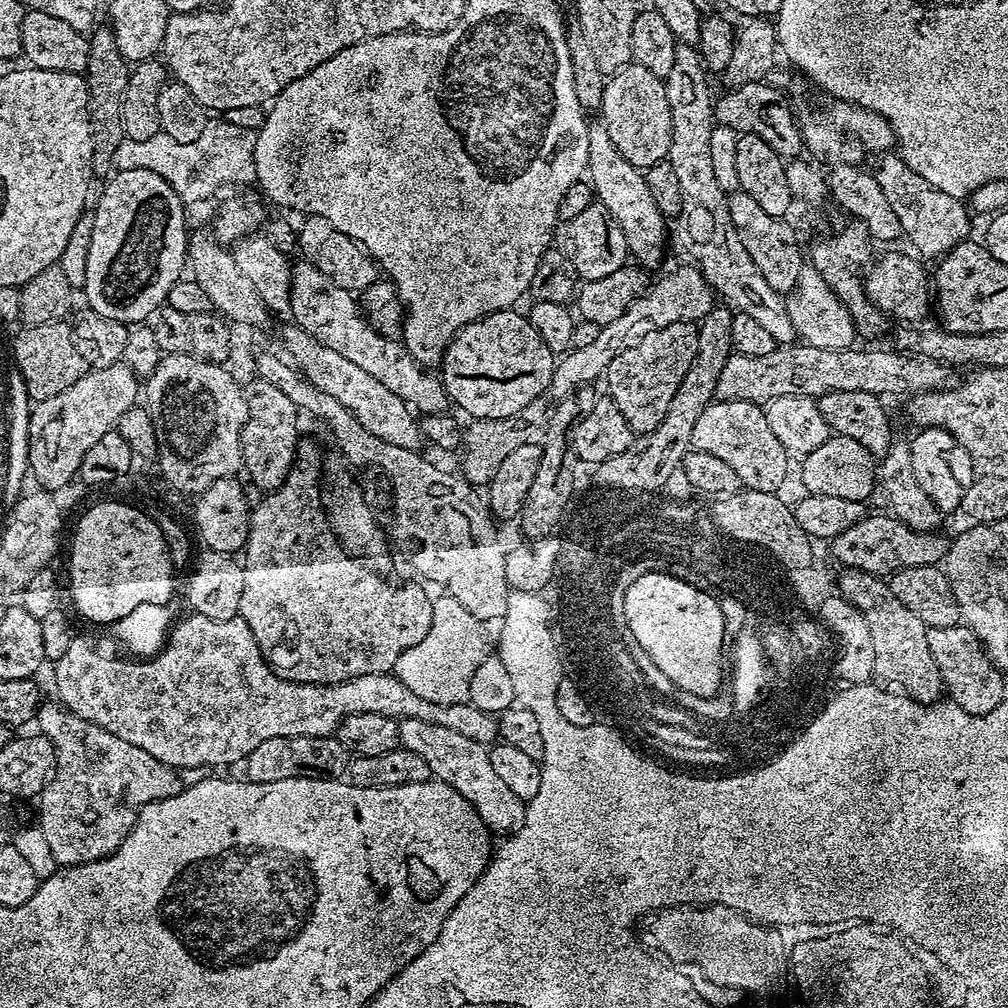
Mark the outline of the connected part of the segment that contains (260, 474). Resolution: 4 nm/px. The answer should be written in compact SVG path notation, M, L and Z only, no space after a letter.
M252 378L249 384L245 383L243 385L243 389L248 417L244 423L242 438L240 439L242 468L245 473L248 471L247 479L254 486L258 486L261 493L267 494L273 488L282 486L282 482L288 476L288 471L294 466L296 446L298 443L298 435L296 436L296 416L298 416L298 409L294 406L294 402L290 402L290 398L286 398L286 394L282 394L282 390L278 390L278 386L273 386L271 382Z

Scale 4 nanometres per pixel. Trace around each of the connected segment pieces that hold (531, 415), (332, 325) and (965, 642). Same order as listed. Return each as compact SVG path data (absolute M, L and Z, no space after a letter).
M544 398L536 399L528 406L523 406L516 414L511 414L506 418L482 418L469 419L466 427L462 432L462 451L459 453L460 459L459 471L465 480L473 486L491 485L494 474L498 470L498 466L502 466L502 462L514 450L518 450L518 446L529 443L533 439L535 431L545 427L550 415L550 404L547 404Z
M307 262L299 263L292 264L292 289L290 290L290 306L292 307L290 316L297 326L306 330L306 334L318 338L318 342L322 342L322 346L330 346L330 350L335 350L337 354L343 354L349 362L354 362L361 370L366 370L366 374L378 378L378 382L383 382L388 389L394 390L394 394L398 394L398 398L402 402L406 402L409 408L417 413L426 416L443 413L447 409L444 407L449 407L450 401L441 384L441 377L436 374L431 376L428 373L431 371L425 370L408 353L407 348L399 339L383 336L372 329L353 293L342 290L342 286L334 286L334 282L330 282L330 278L326 278L326 274L322 274L322 270L318 270L318 266Z
M963 623L941 628L929 628L926 634L926 646L930 648L938 668L940 682L947 699L957 704L966 714L981 716L990 714L994 706L1006 699L1001 669L994 667L984 653L980 639Z

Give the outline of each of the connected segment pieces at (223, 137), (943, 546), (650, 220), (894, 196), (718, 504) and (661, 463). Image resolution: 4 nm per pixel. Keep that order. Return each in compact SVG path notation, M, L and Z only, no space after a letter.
M212 118L204 124L201 134L190 143L175 143L165 132L154 134L151 138L140 140L125 139L116 151L115 165L119 169L152 170L159 177L166 179L171 188L178 194L180 200L192 206L202 202L216 193L222 186L253 183L256 178L256 142L257 131L253 128L240 127L231 123L227 118Z
M866 514L848 530L842 530L830 541L832 556L841 569L852 568L881 578L891 577L899 568L939 565L948 553L949 537L931 532L910 530L891 514Z
M602 120L588 123L587 162L586 174L593 195L597 203L606 206L611 217L618 222L626 237L629 255L646 270L658 267L664 256L665 240L670 236L669 229L668 232L666 230L667 217L658 210L643 171L622 158Z
M884 154L877 160L880 161L874 165L874 171L878 186L882 186L890 207L894 209L894 215L898 217L898 222L902 222L903 239L908 239L921 257L942 257L954 246L969 239L971 232L968 231L972 228L973 217L964 200L942 194L938 186L930 186L922 174L914 174L914 170L910 170L910 166L899 154Z
M750 488L735 492L733 496L717 499L711 505L711 510L733 536L756 540L757 543L772 548L772 552L776 552L776 556L784 560L784 563L807 569L812 560L813 541L798 526L793 509L789 505L787 508L778 497L776 492L759 492Z
M728 306L712 307L698 327L698 354L686 370L686 378L682 378L682 386L678 386L678 394L674 394L674 402L670 402L670 410L666 410L666 418L652 432L633 439L630 450L615 455L608 462L600 476L612 481L612 486L636 486L636 488L659 489L660 483L668 483L681 467L684 455L692 448L694 422L698 422L698 414L713 403L716 395L716 379L722 374L722 366L726 366L728 357L733 355L732 347L732 318L733 309Z

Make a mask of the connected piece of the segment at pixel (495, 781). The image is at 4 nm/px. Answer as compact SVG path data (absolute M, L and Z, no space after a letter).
M403 718L399 721L399 747L414 750L430 766L433 777L446 786L454 786L474 810L482 822L493 834L511 834L522 826L526 801L518 798L502 782L502 777L490 766L490 758L485 745L474 742L474 738L466 738L458 734L458 730L448 730L446 726L438 726L434 722L426 722L422 718Z

